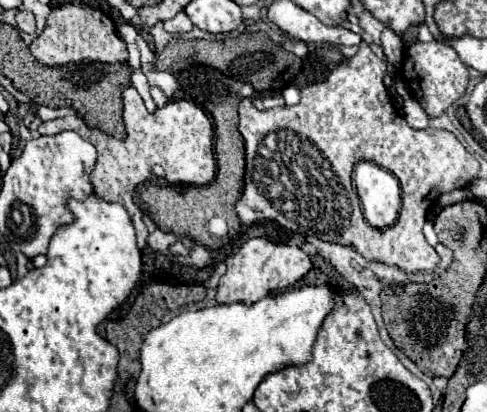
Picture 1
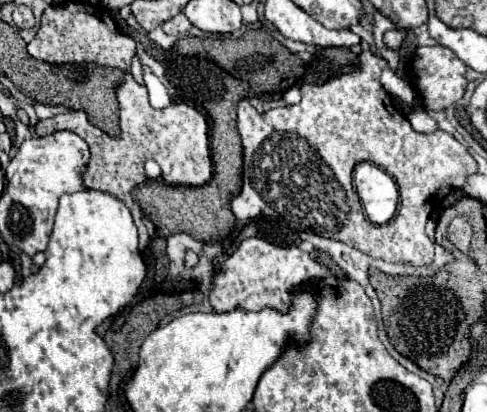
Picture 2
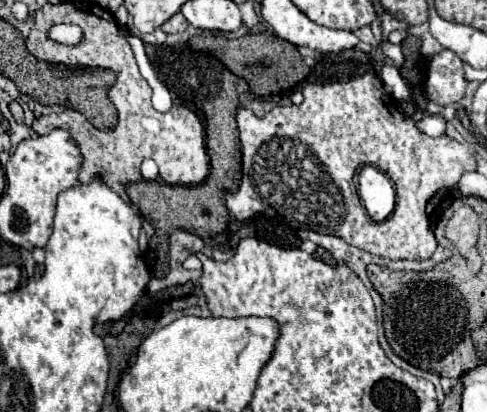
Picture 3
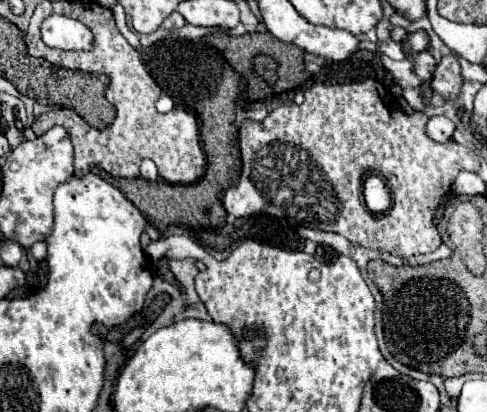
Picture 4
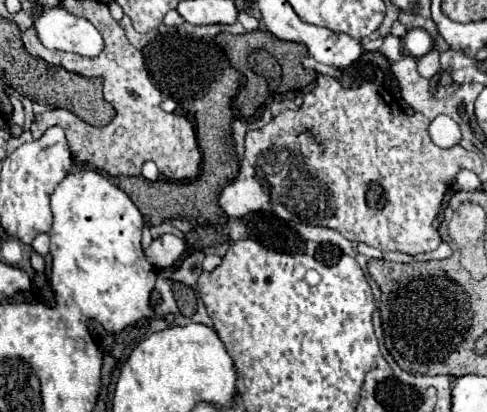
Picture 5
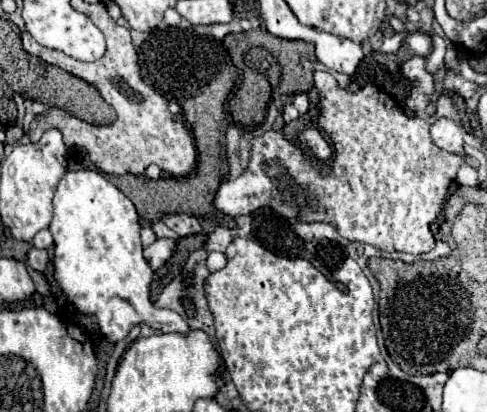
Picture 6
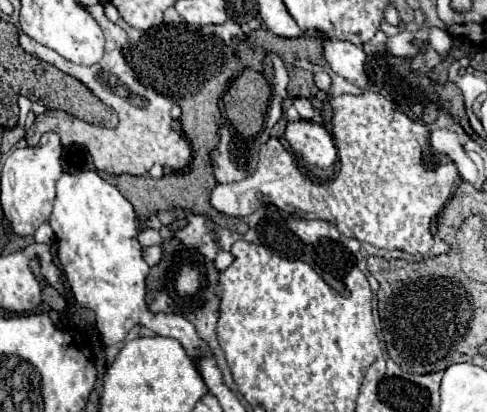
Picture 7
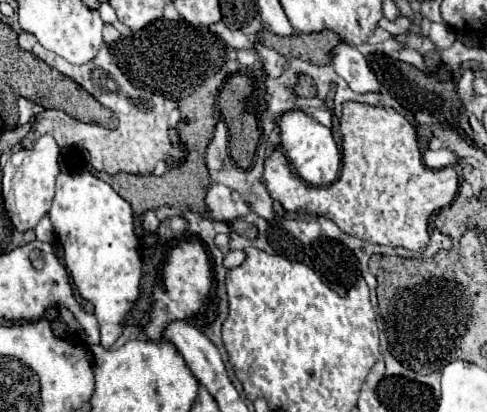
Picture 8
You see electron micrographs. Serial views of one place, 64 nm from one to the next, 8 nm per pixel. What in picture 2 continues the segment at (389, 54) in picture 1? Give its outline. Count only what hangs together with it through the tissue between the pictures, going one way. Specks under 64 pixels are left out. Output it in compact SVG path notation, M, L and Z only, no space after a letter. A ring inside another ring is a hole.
M390 30L390 32L384 34L384 42L386 42L388 48L400 48L404 36L406 36L404 30Z

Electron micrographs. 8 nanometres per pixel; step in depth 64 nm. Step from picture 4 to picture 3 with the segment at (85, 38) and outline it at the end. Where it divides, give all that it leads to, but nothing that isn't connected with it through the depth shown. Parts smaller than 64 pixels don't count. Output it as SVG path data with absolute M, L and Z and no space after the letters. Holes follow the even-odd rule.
M52 24L48 28L48 38L52 42L58 42L58 44L78 46L82 42L82 38L84 38L84 32L76 24Z

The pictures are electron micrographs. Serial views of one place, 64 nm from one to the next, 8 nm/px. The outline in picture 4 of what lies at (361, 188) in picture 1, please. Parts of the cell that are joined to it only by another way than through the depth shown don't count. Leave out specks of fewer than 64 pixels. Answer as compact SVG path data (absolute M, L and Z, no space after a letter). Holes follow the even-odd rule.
M368 176L364 180L364 198L366 198L366 206L374 214L390 208L390 194L388 194L388 188L380 176Z

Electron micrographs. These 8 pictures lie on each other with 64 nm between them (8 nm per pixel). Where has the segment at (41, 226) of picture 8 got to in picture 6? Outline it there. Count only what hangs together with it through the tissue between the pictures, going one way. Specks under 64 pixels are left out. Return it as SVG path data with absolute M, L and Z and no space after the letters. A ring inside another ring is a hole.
M44 228L44 230L40 230L36 236L34 236L34 246L36 248L52 248L52 244L54 244L54 240L52 240L52 234L50 234L50 230L48 228Z

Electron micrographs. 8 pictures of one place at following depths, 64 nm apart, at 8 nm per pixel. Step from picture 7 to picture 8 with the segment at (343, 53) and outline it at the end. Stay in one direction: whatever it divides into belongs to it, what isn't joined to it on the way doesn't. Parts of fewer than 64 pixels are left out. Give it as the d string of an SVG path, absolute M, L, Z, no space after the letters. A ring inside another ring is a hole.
M340 44L334 50L334 70L348 82L348 86L358 94L380 92L380 82L368 68L366 58L350 44Z

